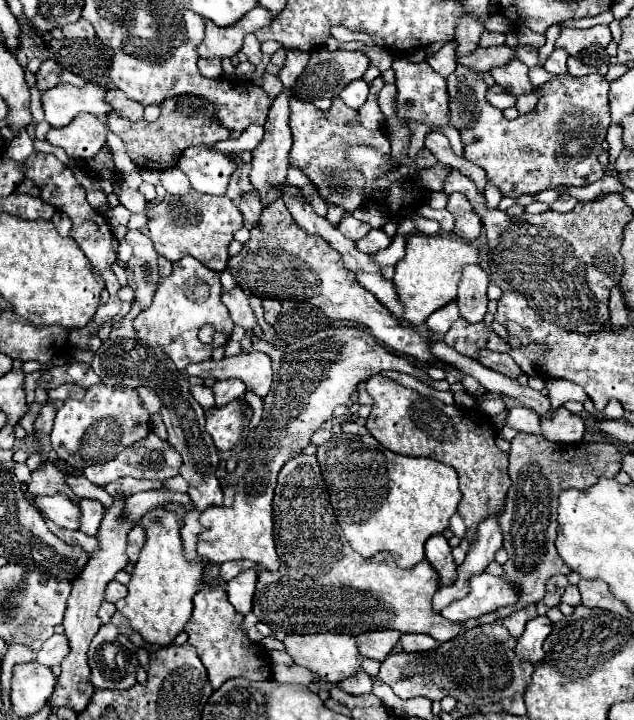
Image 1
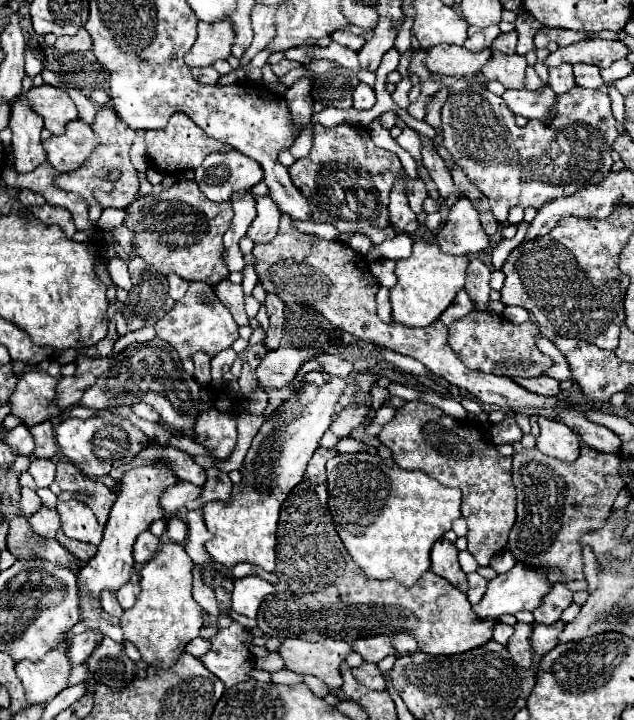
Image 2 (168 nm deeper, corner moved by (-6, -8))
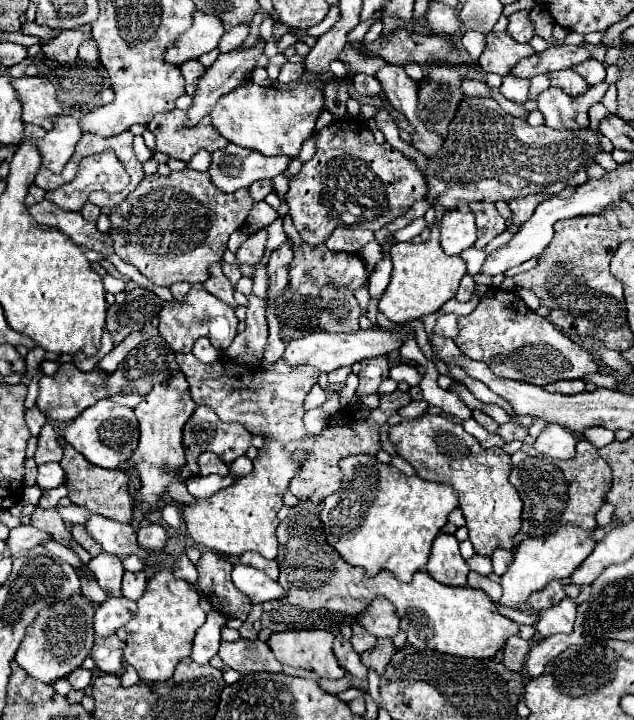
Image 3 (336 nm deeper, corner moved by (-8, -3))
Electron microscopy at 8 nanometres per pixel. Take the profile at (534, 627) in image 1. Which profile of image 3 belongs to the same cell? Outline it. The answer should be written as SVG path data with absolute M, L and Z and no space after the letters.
M566 598L564 602L552 606L552 610L542 610L540 620L536 622L536 632L540 638L554 636L556 632L572 632L576 620L576 604L574 600Z

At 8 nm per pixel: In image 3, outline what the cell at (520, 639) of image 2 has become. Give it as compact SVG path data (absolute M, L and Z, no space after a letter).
M510 636L504 648L504 666L514 672L522 672L526 664L526 656L530 652L530 642L520 636Z

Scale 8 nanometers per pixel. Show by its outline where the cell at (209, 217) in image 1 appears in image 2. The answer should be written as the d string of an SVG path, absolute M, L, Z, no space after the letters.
M180 179L170 189L164 189L158 195L148 193L138 197L130 207L126 207L126 219L124 219L124 225L134 233L132 253L142 257L146 263L154 265L160 271L160 275L174 273L186 281L204 281L210 285L216 285L228 277L228 269L224 267L222 261L224 253L222 235L226 233L230 223L232 223L232 203L230 201L214 203L206 199L206 195L202 195L194 179Z

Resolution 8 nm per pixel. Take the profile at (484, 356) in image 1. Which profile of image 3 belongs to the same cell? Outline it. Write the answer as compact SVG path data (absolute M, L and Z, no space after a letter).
M560 380L560 382L552 382L544 386L544 390L560 392L560 394L578 394L578 392L584 392L584 388L586 384L582 380Z

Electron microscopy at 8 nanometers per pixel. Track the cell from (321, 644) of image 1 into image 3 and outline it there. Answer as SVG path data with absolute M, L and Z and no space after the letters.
M286 630L274 632L268 640L274 656L292 668L314 670L322 678L344 678L346 670L338 664L334 650L334 634L326 630Z

